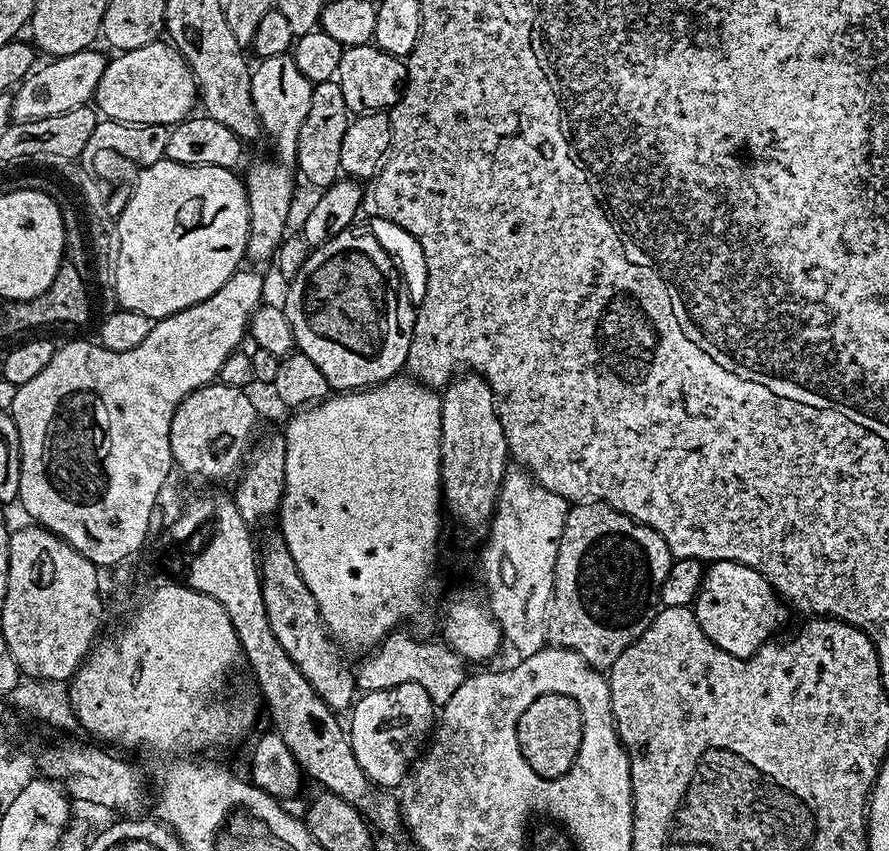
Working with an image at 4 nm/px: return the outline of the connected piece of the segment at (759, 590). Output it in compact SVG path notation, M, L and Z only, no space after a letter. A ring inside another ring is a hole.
M714 560L704 569L694 611L702 634L714 646L745 660L777 635L776 627L787 622L789 609L758 570L733 560Z

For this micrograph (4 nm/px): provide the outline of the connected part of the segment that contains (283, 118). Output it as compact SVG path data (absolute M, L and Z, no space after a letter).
M291 54L275 56L260 60L252 68L252 93L254 94L254 110L258 110L260 127L265 137L272 139L272 148L276 151L276 160L264 160L256 164L246 175L248 189L248 250L247 259L268 260L275 257L276 249L286 235L284 227L288 224L288 215L292 212L292 191L296 188L298 172L296 169L296 147L298 146L298 130L302 130L302 122L306 122L306 113L310 111L310 94L313 84L298 70Z

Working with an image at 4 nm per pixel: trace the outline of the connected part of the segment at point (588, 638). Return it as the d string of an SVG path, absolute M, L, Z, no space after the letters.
M580 502L569 507L554 566L552 600L548 604L547 639L557 648L578 654L592 668L611 668L618 654L642 638L650 622L654 622L656 613L662 607L662 582L666 582L666 574L673 559L672 551L666 546L662 534L650 526L631 520L607 504Z

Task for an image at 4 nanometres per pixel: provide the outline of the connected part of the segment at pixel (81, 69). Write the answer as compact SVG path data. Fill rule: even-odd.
M96 51L57 56L44 62L48 64L41 63L39 67L29 72L20 81L12 97L13 121L34 122L42 118L54 118L54 114L66 114L66 110L85 107L95 97L102 72L108 65L106 56Z

